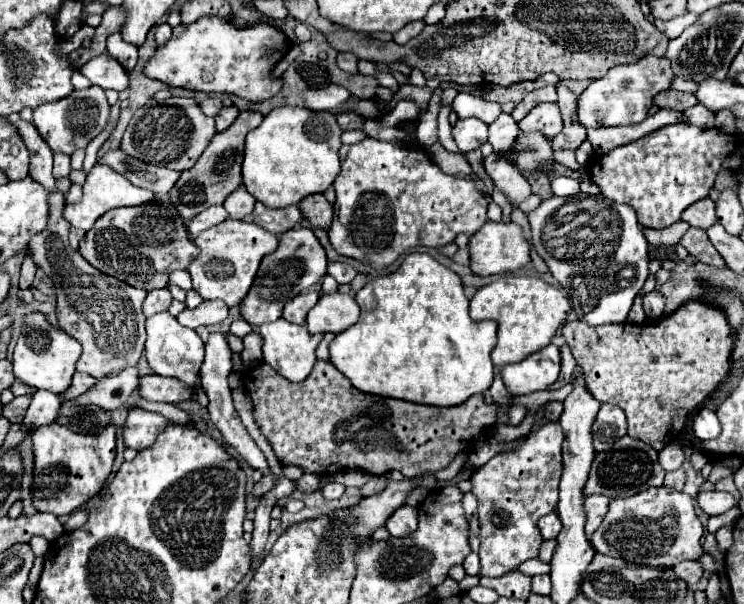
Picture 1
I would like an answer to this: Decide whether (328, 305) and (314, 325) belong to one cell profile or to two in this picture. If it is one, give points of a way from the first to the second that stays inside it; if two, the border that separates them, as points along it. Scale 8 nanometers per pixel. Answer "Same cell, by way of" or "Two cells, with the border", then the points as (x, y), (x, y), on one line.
Same cell, by way of (319, 315)

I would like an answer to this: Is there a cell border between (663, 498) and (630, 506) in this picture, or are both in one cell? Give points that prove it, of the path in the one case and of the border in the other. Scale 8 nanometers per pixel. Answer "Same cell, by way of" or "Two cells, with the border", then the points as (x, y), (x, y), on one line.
Same cell, by way of (635, 509)

